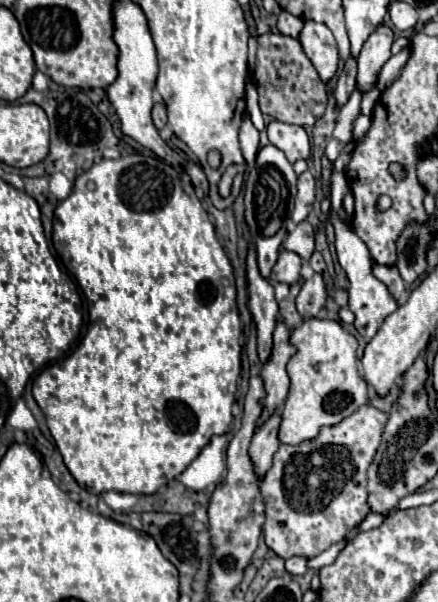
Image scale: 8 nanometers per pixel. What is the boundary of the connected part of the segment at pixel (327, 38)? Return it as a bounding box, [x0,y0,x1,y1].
[298,20,338,82]

